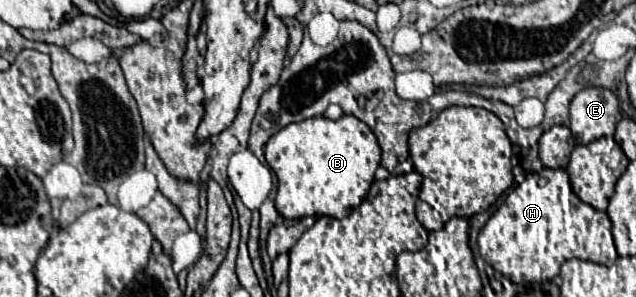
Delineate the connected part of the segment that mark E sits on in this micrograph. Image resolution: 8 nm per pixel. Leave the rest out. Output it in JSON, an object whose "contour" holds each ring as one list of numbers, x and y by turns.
{"contour":[[586,87,578,95,574,95,574,99,570,101,570,131,576,143,586,145,600,137,612,137,616,129,616,121,618,121,616,119,618,109,620,109,618,97,610,89,604,89,604,87]]}

